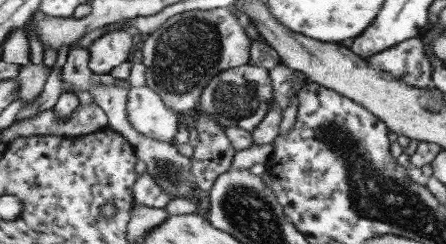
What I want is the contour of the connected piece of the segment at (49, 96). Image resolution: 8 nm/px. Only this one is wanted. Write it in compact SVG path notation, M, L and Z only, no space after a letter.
M69 46L60 47L56 52L56 60L53 63L50 75L46 79L46 85L44 85L44 91L40 93L35 100L30 102L29 105L20 109L16 115L17 120L26 120L26 118L32 118L36 114L52 109L58 103L62 93L62 67L66 63L67 55L69 52Z

